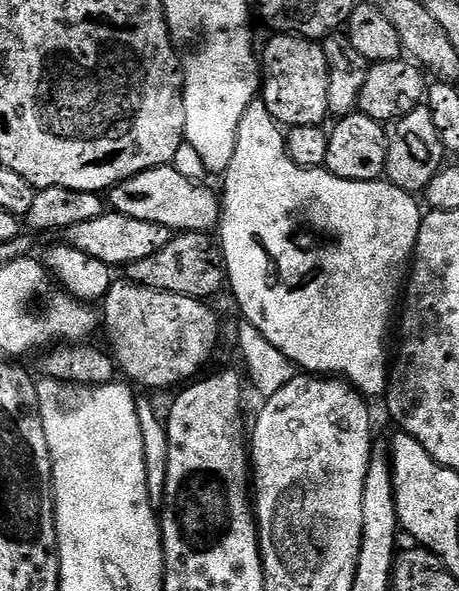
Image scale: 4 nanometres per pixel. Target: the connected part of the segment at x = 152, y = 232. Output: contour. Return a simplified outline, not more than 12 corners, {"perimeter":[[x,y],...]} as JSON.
{"perimeter":[[102,211],[64,244],[132,267],[175,236],[168,224]]}

